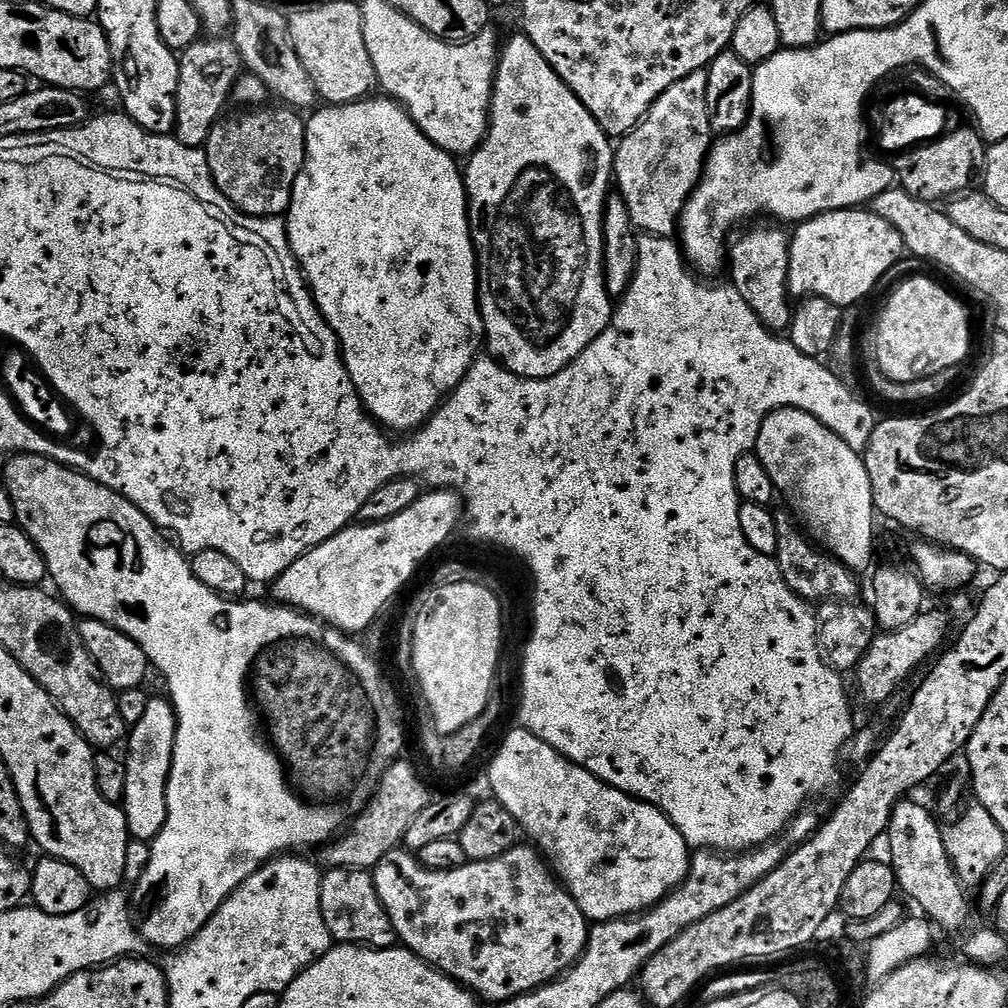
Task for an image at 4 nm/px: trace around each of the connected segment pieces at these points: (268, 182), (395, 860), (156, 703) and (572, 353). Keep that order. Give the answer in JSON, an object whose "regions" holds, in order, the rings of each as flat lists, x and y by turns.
{"regions":[[[260,106,242,110,240,114,217,121,205,144,208,172,220,193,247,216,276,218,285,215,292,201,293,184,303,171,305,160,305,119,286,106]],[[397,846,390,854,386,854,386,858,382,858,382,862,378,862,376,867,371,869,372,881,378,890,378,898,386,910,386,914,390,914,390,922,394,926,399,943,410,949,419,960,423,960,424,963,432,965,438,971,446,973,451,980,457,980,463,988,475,994,481,1001,487,1002,489,1000,496,1006,503,1005,505,1000,513,1000,516,996,524,996,528,992,533,992,534,989,540,988,543,984,550,984,554,980,559,980,579,960,588,944,590,927,588,917,578,906,578,902,574,902,574,898,568,892,568,889,554,875,543,855,535,847,524,847,517,846,510,849,506,854,486,862,473,860,463,864,458,870,429,872,426,865,421,864,413,853]],[[167,698,153,699,146,706,146,718,131,725,126,737,128,756,126,766,126,794,124,795,124,817,128,823,128,834,134,840,153,841,166,822,168,809,168,779,174,758,176,741,176,712]],[[517,34,510,37,505,44,503,41,499,49,488,132,475,152,467,157,463,173,464,188,468,192,468,225,472,231,472,245,476,247,478,295,480,313,484,319,487,355,493,360,500,361,506,370,522,378,531,380,550,378,566,366,570,366,570,362,574,362,574,358,578,358,578,354,582,354,582,350,586,350,586,346,590,346,590,342,594,342,594,338,598,338,598,334,602,334,602,330,606,330,606,326,612,321,614,300,609,296,604,281,604,203,608,200,610,189,614,184,614,144,604,133,602,126,594,122,590,110,586,110,586,106,578,102,578,98,564,85,562,78,558,78,550,62,542,58,538,46,534,46,534,42,530,42,526,35]]]}

